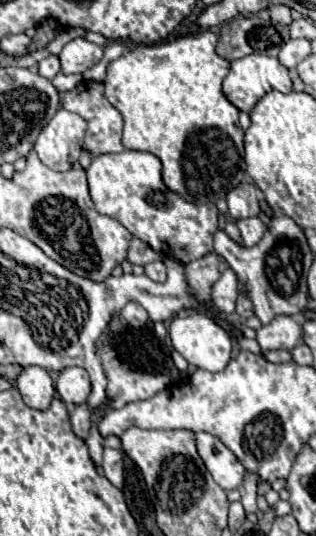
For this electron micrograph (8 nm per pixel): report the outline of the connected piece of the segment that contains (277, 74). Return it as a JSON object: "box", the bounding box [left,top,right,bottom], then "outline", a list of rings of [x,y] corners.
{"box":[222,55,292,111],"outline":[[[248,55],[248,57],[232,61],[230,73],[226,75],[222,85],[226,99],[242,111],[250,111],[260,101],[260,97],[264,97],[268,91],[274,91],[274,89],[280,93],[292,91],[290,71],[276,57],[266,57],[266,55]]]}

